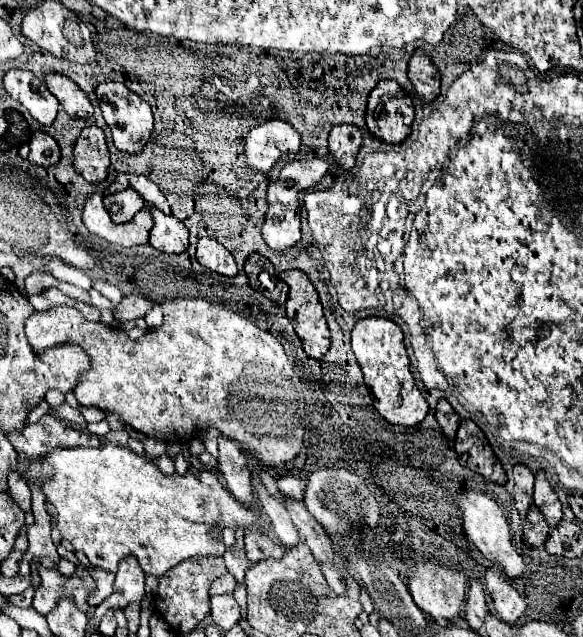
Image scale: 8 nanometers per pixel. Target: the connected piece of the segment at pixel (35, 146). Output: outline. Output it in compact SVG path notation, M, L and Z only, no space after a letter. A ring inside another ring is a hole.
M36 133L24 147L20 147L20 155L32 163L48 167L60 161L60 147L48 133ZM46 151L48 151L48 157L46 157Z

